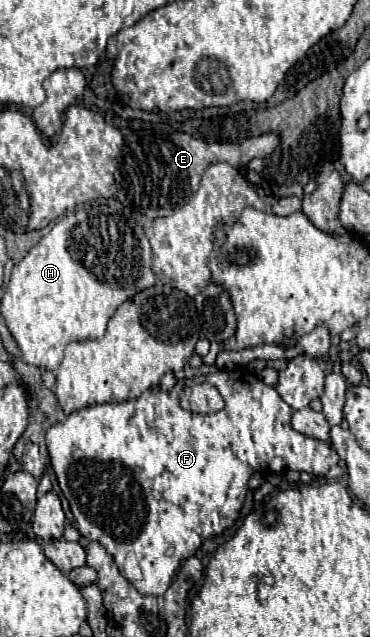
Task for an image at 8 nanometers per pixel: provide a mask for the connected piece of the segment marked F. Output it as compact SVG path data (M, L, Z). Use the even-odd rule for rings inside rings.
M220 369L202 375L200 381L208 381L220 391L226 401L222 411L214 415L184 411L178 399L184 383L178 383L172 391L148 389L138 399L124 403L88 405L46 431L50 463L76 517L78 531L86 539L102 543L122 575L142 595L164 595L180 565L206 539L220 535L236 523L248 493L248 479L254 471L280 473L292 469L320 477L338 463L338 455L328 443L292 429L292 407L254 373L246 369ZM130 571L142 571L142 577L130 579Z

